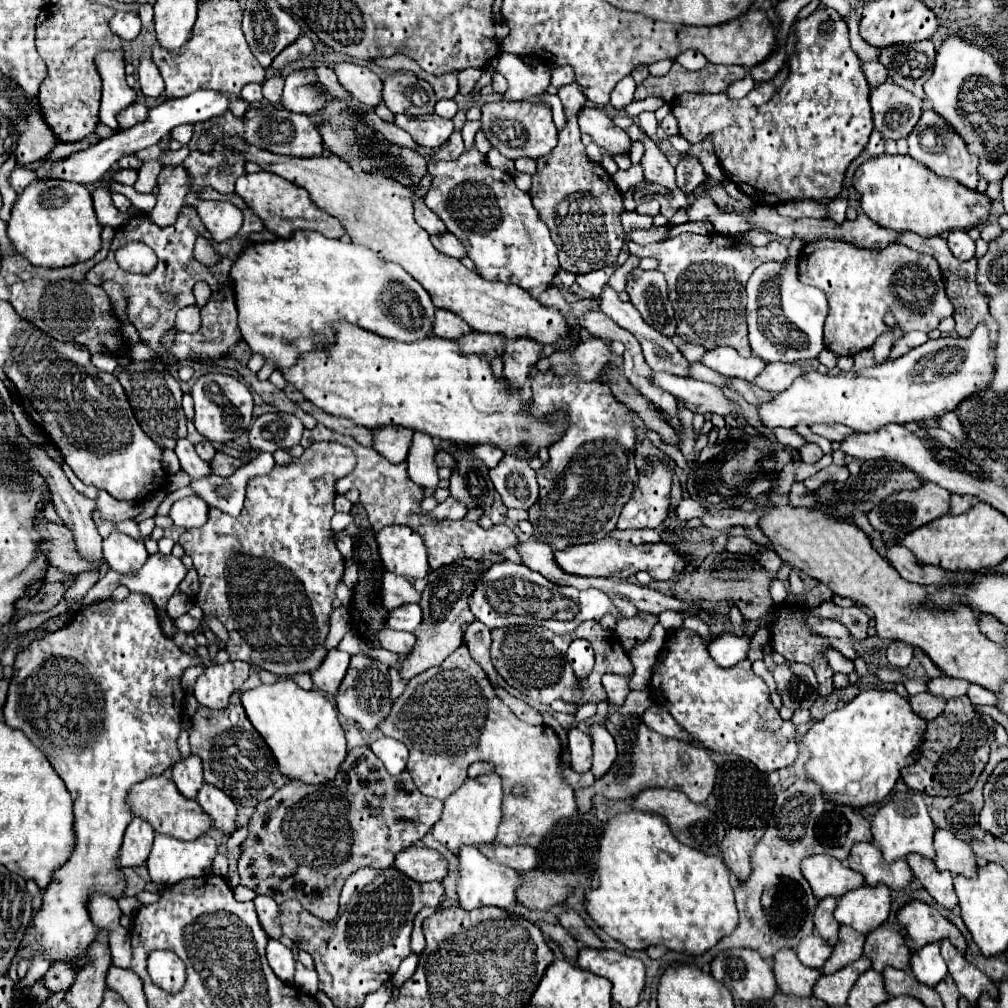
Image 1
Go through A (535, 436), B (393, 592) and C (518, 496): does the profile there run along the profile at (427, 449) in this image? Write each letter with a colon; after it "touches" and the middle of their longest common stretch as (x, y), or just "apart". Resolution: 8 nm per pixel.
A: touches (425, 432)
B: apart
C: apart

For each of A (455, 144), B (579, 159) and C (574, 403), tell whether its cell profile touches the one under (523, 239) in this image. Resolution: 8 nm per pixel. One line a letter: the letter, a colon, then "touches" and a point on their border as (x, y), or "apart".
A: touches (445, 160)
B: touches (546, 227)
C: apart

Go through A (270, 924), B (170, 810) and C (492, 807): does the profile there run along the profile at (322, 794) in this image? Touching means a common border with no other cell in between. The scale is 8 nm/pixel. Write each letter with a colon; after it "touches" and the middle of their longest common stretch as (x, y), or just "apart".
A: touches (270, 897)
B: apart
C: touches (439, 817)

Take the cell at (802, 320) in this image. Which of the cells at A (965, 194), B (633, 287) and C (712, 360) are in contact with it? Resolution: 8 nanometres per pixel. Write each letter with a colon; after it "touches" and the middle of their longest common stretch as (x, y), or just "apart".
A: apart
B: apart
C: touches (759, 357)

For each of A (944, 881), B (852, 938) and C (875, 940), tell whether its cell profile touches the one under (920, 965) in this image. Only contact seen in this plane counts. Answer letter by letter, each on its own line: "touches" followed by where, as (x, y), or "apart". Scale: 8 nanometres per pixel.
A: apart
B: apart
C: touches (909, 959)

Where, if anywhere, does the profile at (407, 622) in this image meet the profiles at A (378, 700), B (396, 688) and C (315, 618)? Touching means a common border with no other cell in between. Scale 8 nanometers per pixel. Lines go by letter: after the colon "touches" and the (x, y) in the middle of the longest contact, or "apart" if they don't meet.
A: apart
B: apart
C: apart

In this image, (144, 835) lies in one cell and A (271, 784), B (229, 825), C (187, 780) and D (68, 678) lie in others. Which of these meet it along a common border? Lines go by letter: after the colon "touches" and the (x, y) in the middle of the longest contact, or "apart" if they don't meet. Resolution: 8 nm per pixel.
A: apart
B: apart
C: apart
D: touches (121, 845)

